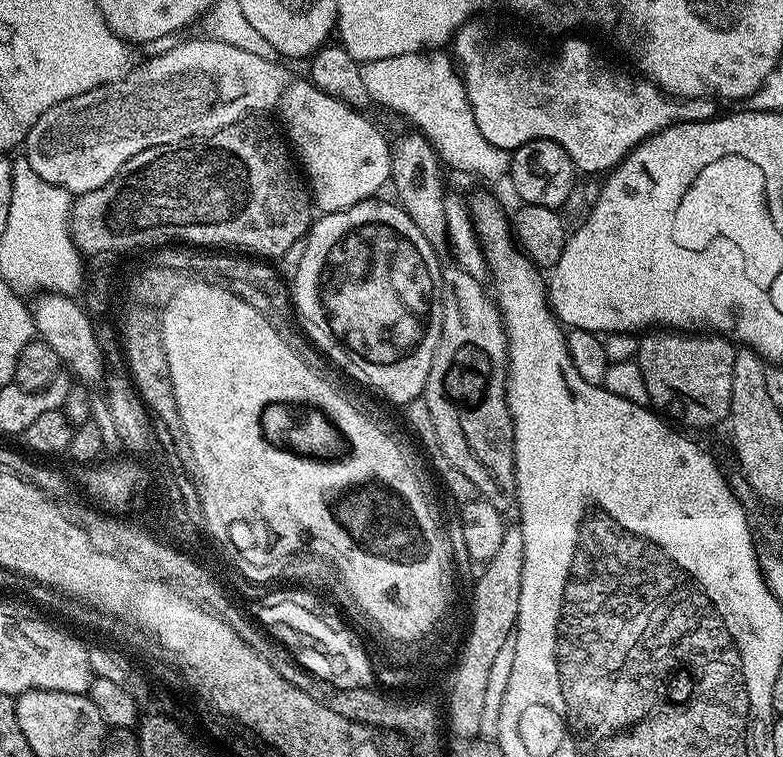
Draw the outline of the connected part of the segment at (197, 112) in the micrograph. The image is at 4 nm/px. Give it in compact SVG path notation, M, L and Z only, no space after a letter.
M203 38L204 40L187 40L185 39L173 49L166 50L161 56L153 56L146 59L144 65L133 67L128 75L120 80L112 80L109 84L98 86L94 90L86 90L86 94L78 94L66 98L66 102L58 102L58 106L50 106L50 110L46 110L46 114L42 114L42 118L38 118L38 122L34 122L34 126L30 130L27 140L22 145L23 155L30 162L30 166L40 178L46 178L46 182L58 185L59 188L65 188L70 194L79 194L81 192L89 192L90 190L98 190L98 186L106 186L106 182L110 182L110 178L114 178L124 168L124 163L130 158L134 158L134 154L142 154L142 150L150 150L154 146L162 146L163 144L179 145L181 142L187 142L193 138L209 136L211 132L222 130L226 126L230 126L234 122L238 122L244 116L251 116L253 113L264 114L269 110L275 109L280 103L282 94L290 83L288 72L282 65L276 64L275 59L266 59L252 54L248 50L239 49L238 46L232 46L227 42L214 40L211 38Z

